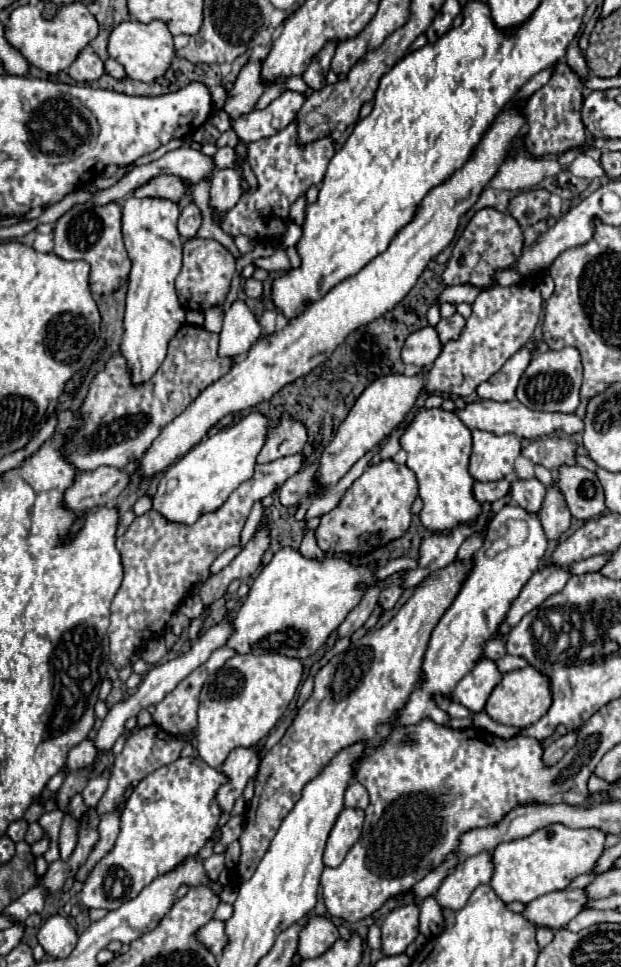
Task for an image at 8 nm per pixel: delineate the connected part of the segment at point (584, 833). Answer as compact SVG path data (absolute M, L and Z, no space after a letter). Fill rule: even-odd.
M551 824L547 828L533 832L531 836L519 838L509 844L499 844L491 852L493 878L489 884L503 902L509 904L517 900L527 904L547 892L563 890L575 876L583 872L591 872L597 858L603 854L603 844L605 844L605 834L597 828L573 830L563 824ZM539 852L557 852L559 854L557 858L561 860L555 860L549 866L535 866L535 864L545 864L537 860L537 858L545 858L545 856L537 856Z

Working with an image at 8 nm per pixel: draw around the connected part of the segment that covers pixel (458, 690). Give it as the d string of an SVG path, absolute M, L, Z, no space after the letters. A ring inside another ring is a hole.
M483 660L457 682L451 700L463 704L469 710L481 712L491 690L499 684L499 680L501 672L497 670L497 664L493 660Z

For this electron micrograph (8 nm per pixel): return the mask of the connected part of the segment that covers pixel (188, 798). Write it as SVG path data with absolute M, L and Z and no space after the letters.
M189 756L189 758L177 758L173 764L161 766L149 776L145 776L131 792L129 800L125 802L125 808L121 812L121 830L115 840L115 846L111 852L107 852L89 872L87 880L83 882L81 888L81 902L87 908L105 908L105 910L117 910L123 902L133 900L145 884L149 884L153 878L173 870L177 864L181 864L187 856L197 854L207 840L211 838L219 816L221 808L213 800L217 788L221 786L221 772L215 768L207 766L199 756Z

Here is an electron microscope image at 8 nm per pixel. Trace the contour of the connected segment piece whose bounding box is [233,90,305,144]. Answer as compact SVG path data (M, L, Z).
M287 90L285 94L275 98L267 108L251 110L235 118L233 130L241 140L245 140L245 144L273 136L297 116L303 102L305 102L305 94Z

